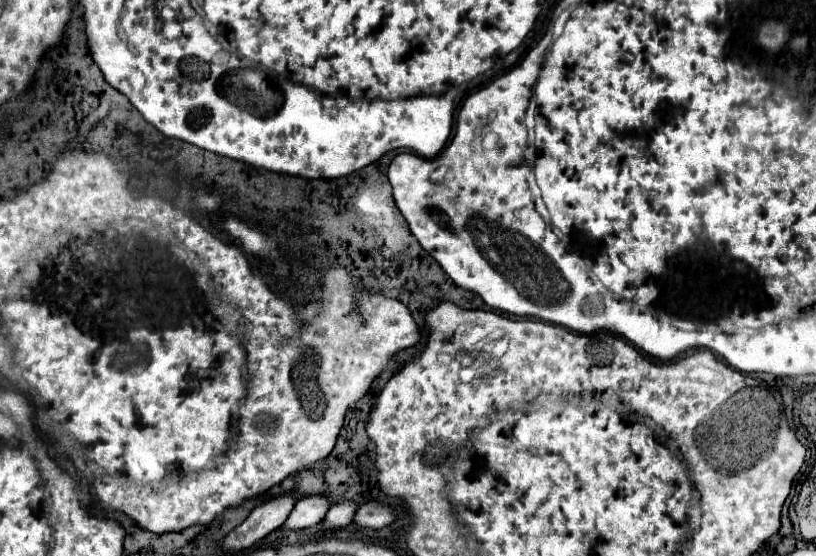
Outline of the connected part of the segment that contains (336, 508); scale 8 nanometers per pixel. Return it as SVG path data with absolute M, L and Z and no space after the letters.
M342 501L342 503L336 503L332 505L332 509L328 511L324 523L328 529L336 529L336 527L346 527L354 515L356 515L356 509L358 509L358 503L354 501Z

